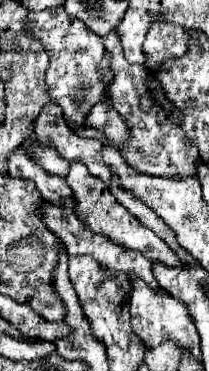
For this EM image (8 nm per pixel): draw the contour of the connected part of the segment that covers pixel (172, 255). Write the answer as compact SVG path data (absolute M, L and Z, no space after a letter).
M70 162L68 184L74 192L76 210L80 212L80 218L90 222L90 228L94 228L94 232L106 232L106 236L114 236L114 240L122 240L122 244L126 244L126 248L134 248L150 260L158 260L158 262L168 264L172 268L182 266L182 260L178 258L178 254L162 238L158 238L150 228L142 226L126 208L122 208L118 204L118 200L112 196L112 192L106 188L106 184L100 178L90 176L90 172L84 164Z

